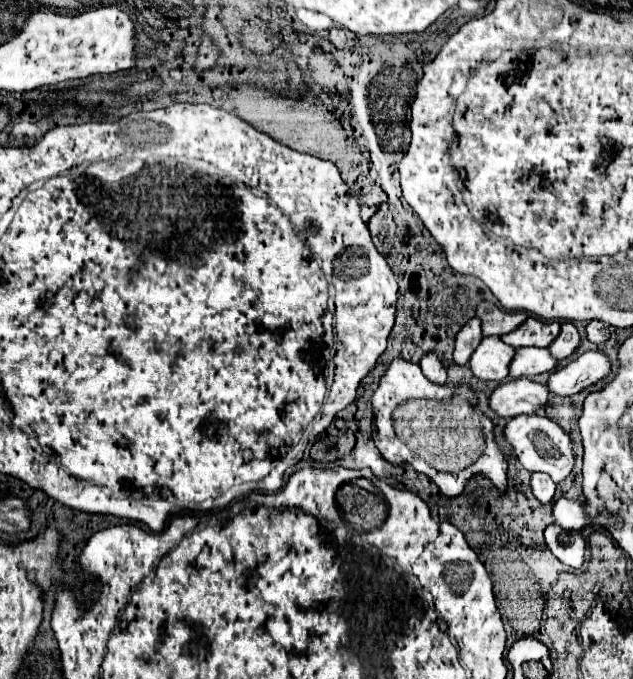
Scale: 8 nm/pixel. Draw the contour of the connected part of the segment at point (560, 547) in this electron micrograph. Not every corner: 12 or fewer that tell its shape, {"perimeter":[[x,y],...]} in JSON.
{"perimeter":[[552,524],[544,532],[550,552],[566,566],[580,568],[586,540]]}

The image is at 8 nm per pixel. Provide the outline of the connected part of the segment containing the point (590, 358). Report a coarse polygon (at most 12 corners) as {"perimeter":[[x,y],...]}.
{"perimeter":[[600,350],[550,374],[558,396],[574,396],[612,370]]}

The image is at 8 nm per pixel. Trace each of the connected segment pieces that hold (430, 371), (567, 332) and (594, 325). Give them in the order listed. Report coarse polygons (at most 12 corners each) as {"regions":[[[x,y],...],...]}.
{"regions":[[[436,354],[420,358],[420,368],[430,382],[444,384],[446,368]],[[564,322],[548,350],[564,360],[580,348],[580,334],[572,322]],[[588,322],[590,342],[602,344],[610,338],[604,322]]]}

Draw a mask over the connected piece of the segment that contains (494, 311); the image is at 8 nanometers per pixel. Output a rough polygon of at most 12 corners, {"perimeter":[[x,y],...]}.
{"perimeter":[[482,302],[476,316],[484,336],[504,336],[528,320],[528,312],[508,312]]}

